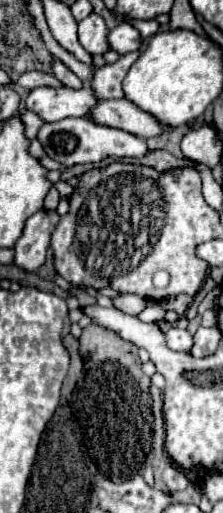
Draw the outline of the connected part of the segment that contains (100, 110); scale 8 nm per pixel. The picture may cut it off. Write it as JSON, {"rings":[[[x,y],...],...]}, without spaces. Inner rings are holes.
{"rings":[[[125,98],[99,102],[87,112],[87,118],[93,120],[95,124],[119,128],[139,138],[153,138],[165,130],[171,130],[171,128],[159,128],[159,124],[155,124],[155,120],[147,116],[147,112],[139,112],[139,108],[135,108],[135,104],[131,104]]]}

